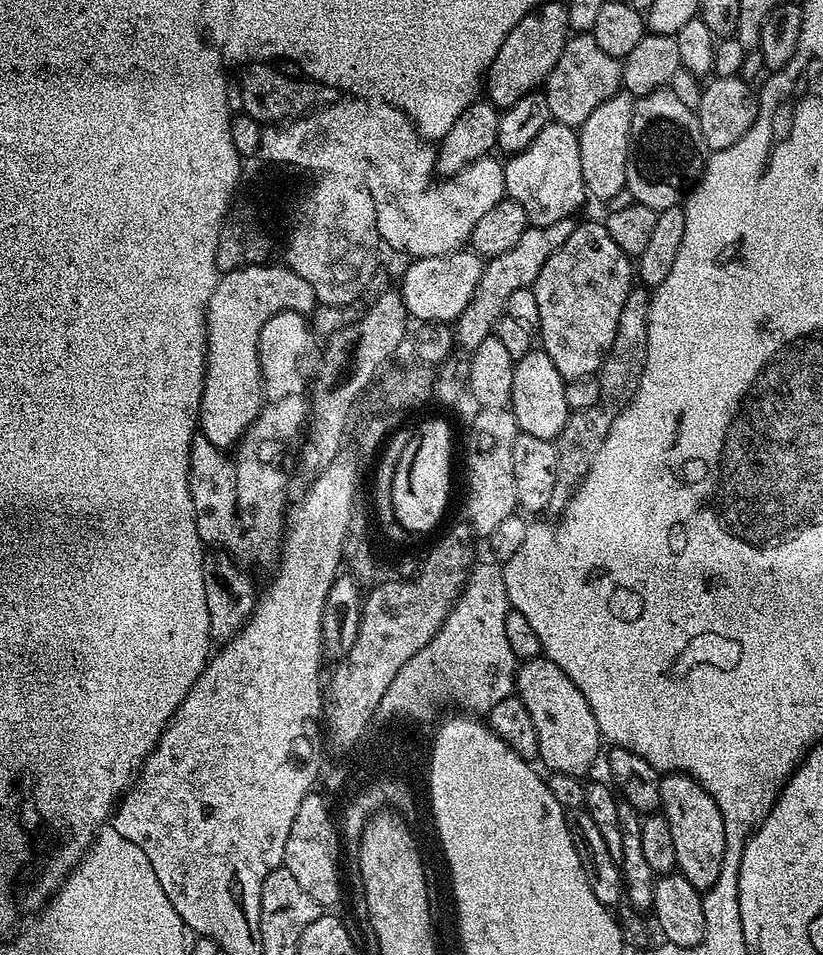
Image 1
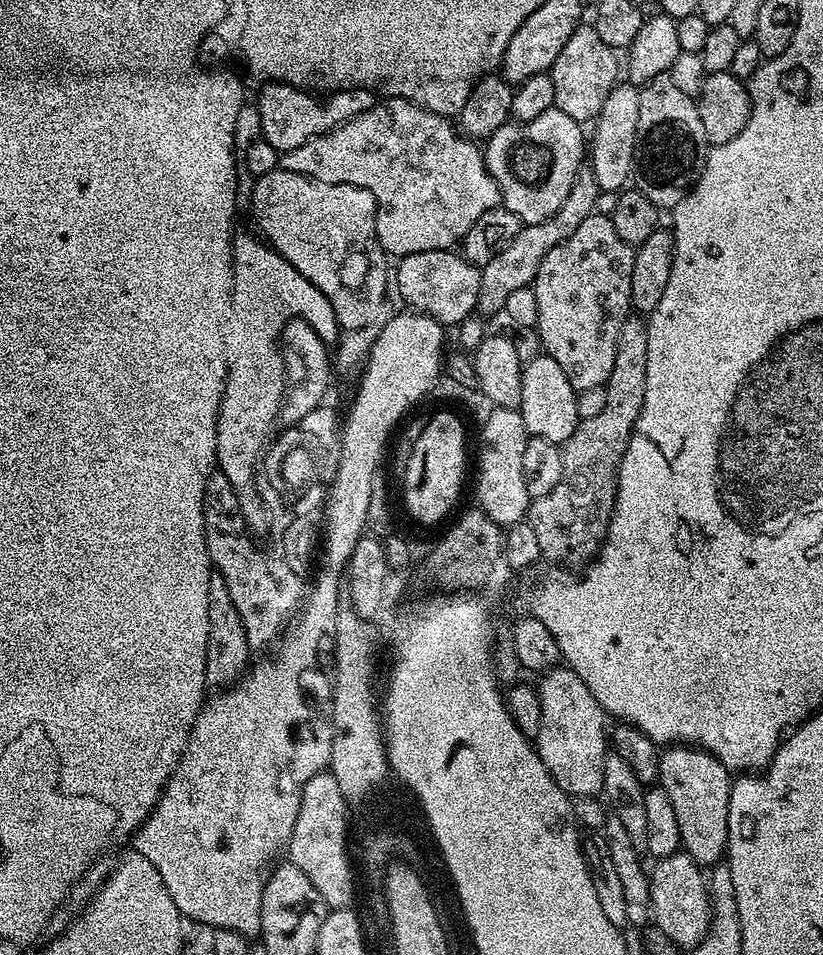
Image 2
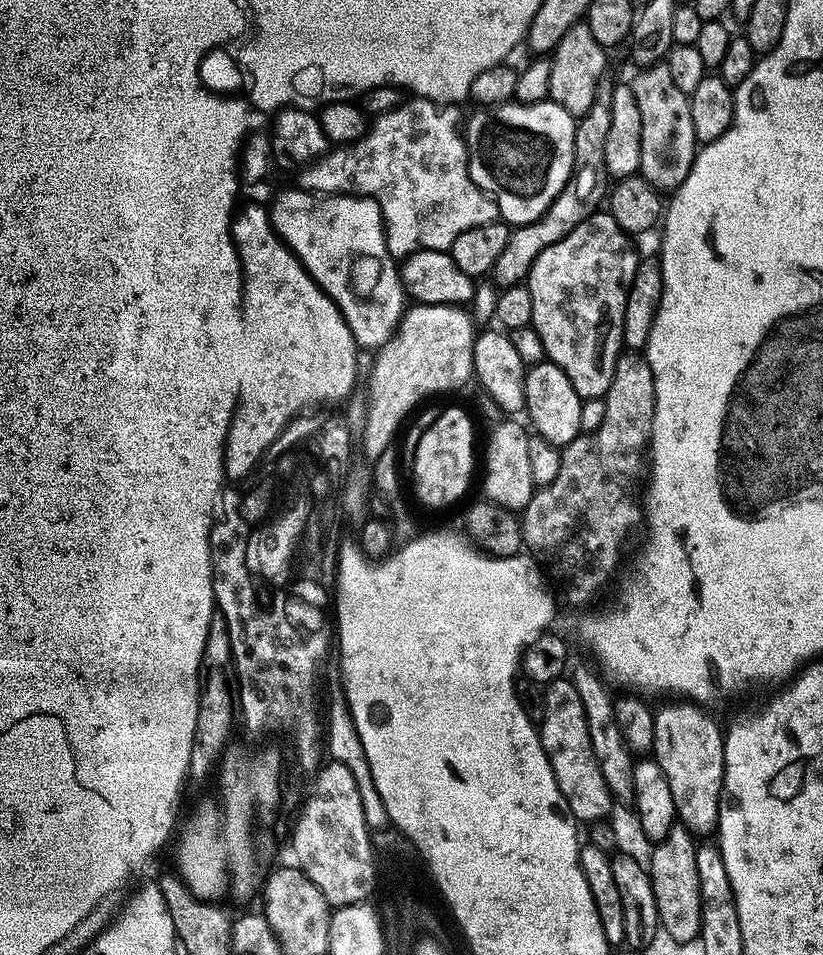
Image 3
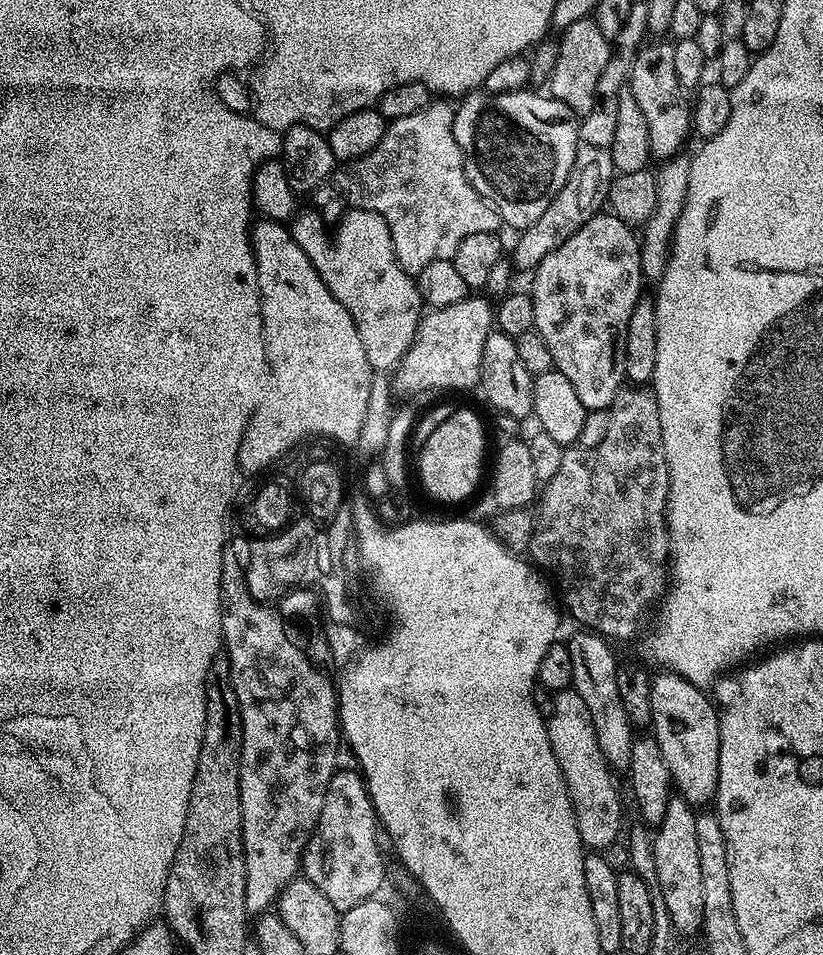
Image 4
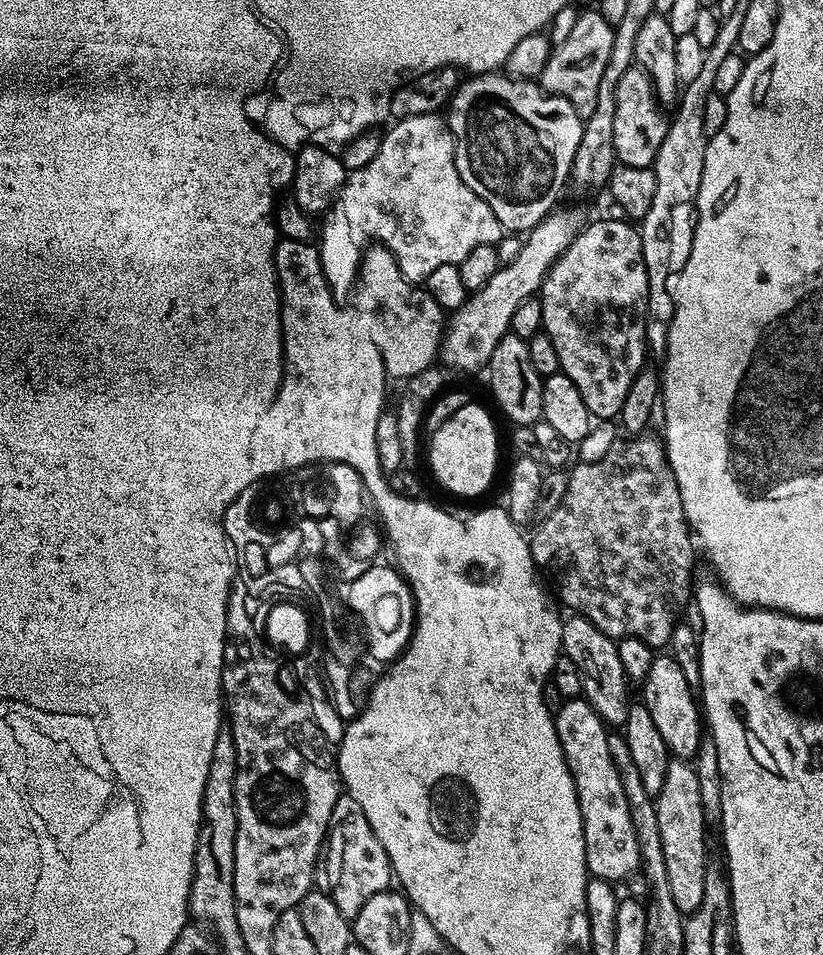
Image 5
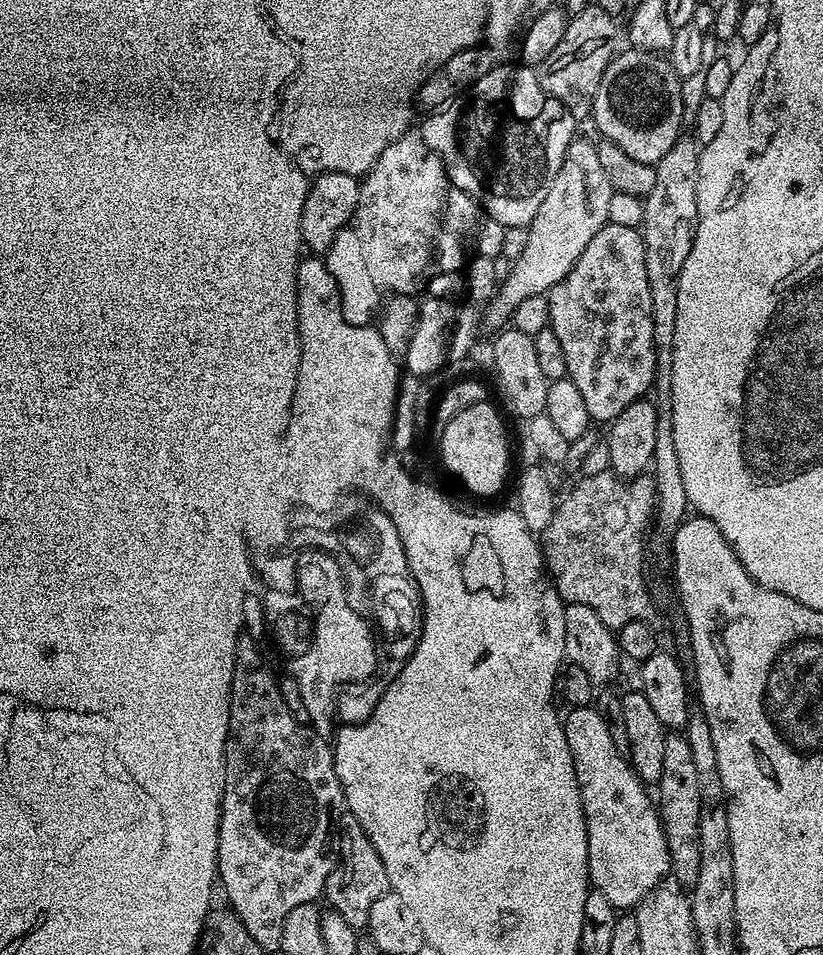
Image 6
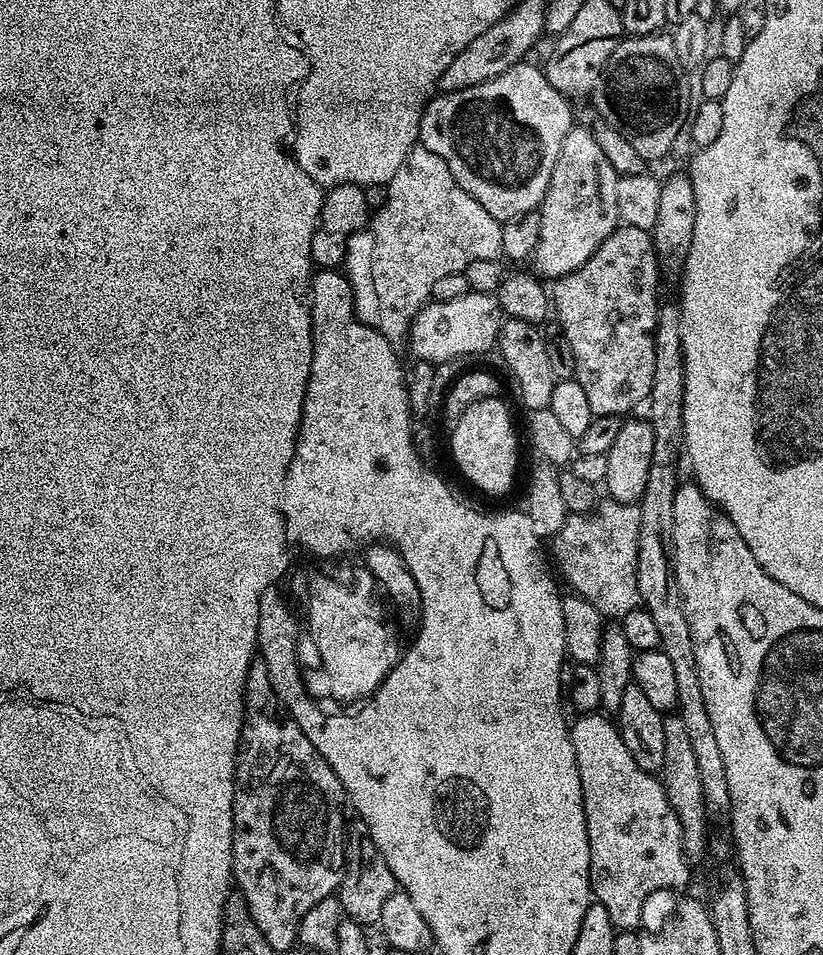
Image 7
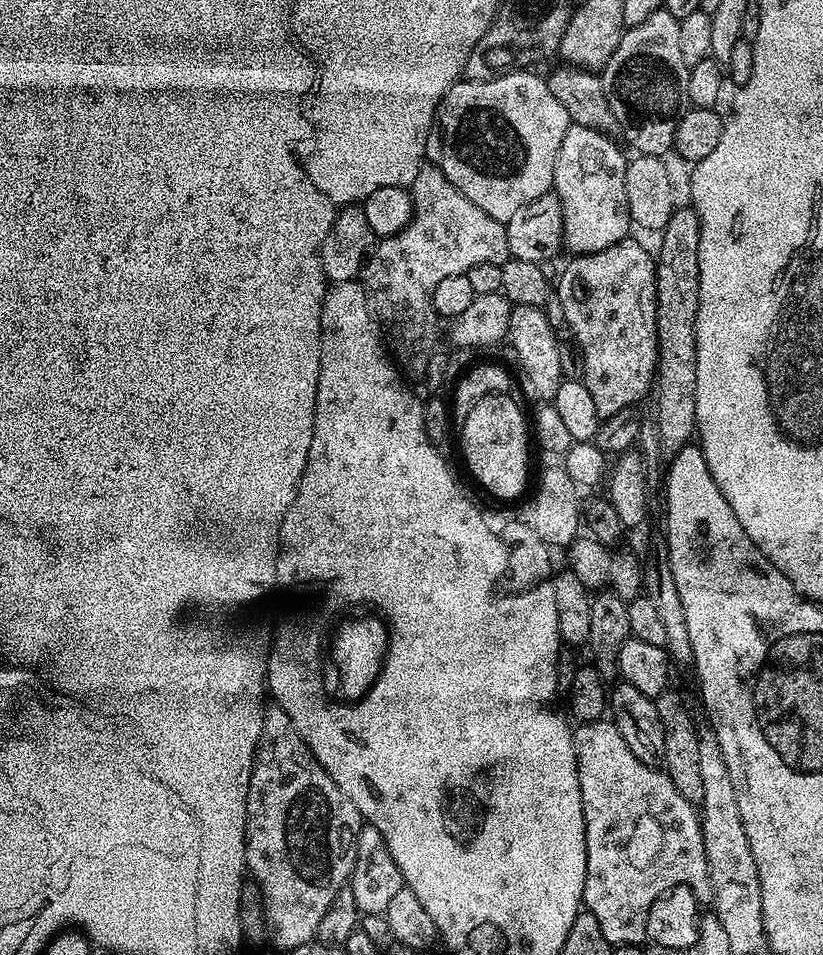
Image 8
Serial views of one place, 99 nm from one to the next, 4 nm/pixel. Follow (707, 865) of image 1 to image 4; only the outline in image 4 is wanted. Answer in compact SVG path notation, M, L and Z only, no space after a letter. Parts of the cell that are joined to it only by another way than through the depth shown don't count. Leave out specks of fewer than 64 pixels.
M664 670L652 676L650 690L650 706L652 707L651 735L658 742L658 750L662 750L662 758L666 761L666 770L670 770L675 791L693 806L708 806L713 803L718 786L718 754L720 753L720 714L703 687L691 684L686 678Z

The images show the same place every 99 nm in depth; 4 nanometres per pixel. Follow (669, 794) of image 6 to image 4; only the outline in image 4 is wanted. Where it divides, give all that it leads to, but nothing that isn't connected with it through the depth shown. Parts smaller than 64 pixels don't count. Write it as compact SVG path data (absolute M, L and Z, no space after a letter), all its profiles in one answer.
M683 798L668 801L662 822L655 825L652 837L657 884L661 887L662 899L670 914L675 931L681 937L697 935L703 926L703 894L701 863L698 862L697 833L693 805Z

